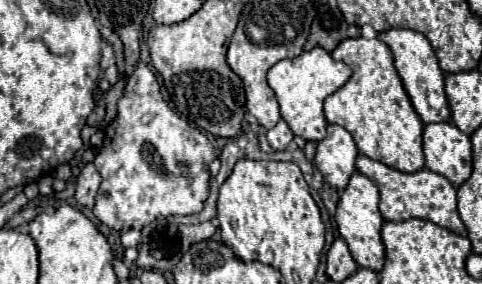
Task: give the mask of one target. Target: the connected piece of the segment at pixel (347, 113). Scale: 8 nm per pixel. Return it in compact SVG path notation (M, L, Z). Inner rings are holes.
M348 38L348 40L342 40L336 50L332 52L332 58L334 60L342 60L346 62L350 68L352 68L352 76L350 80L340 86L334 94L330 94L326 100L324 100L324 116L330 124L340 124L344 126L356 146L358 146L358 152L372 158L372 160L378 160L386 166L392 166L400 172L418 172L424 168L424 154L422 154L422 120L418 118L418 114L414 112L412 104L410 104L410 98L402 86L402 80L394 68L394 60L392 60L392 52L390 48L378 40L378 38Z

